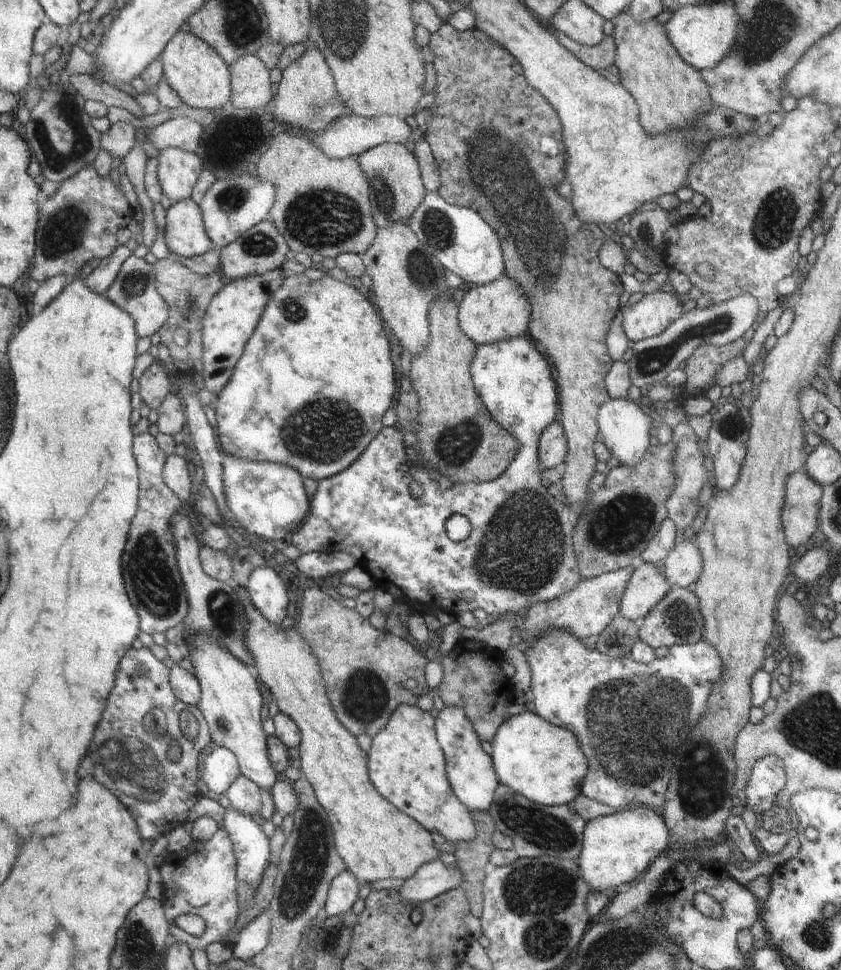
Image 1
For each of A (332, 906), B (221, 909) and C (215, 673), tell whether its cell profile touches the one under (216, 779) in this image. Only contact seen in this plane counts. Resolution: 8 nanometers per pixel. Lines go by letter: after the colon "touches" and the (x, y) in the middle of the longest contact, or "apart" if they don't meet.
A: apart
B: apart
C: touches (233, 755)

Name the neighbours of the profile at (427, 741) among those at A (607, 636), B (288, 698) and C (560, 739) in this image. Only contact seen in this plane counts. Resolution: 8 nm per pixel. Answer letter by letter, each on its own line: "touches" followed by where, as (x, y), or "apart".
A: apart
B: touches (388, 799)
C: apart

